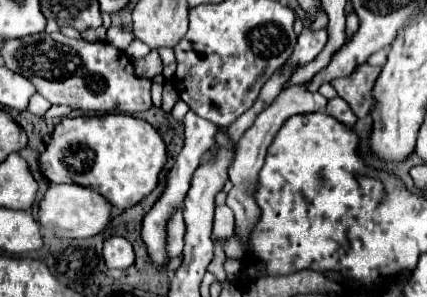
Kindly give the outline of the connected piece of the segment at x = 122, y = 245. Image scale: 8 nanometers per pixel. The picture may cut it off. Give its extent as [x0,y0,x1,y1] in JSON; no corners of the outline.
[103,235,135,269]

